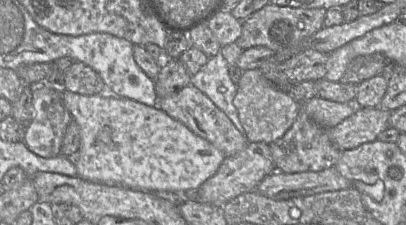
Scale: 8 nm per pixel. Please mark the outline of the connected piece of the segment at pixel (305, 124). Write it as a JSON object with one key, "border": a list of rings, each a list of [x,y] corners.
{"border":[[[300,104],[300,110],[297,118],[287,132],[277,141],[270,144],[270,151],[276,170],[283,173],[300,173],[300,172],[318,172],[334,166],[339,160],[342,151],[335,147],[330,141],[328,135],[329,129],[320,127],[303,109],[303,104]]]}

